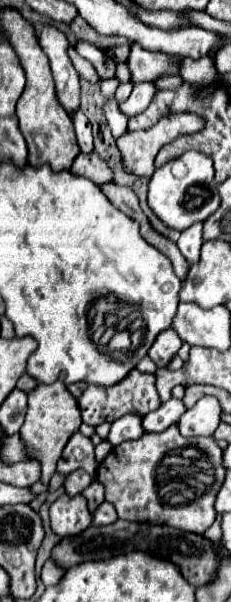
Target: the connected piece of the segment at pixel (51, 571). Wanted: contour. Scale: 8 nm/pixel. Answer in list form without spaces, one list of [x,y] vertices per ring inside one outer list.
[[[46,560],[44,568],[42,568],[42,582],[44,582],[44,586],[52,586],[52,584],[56,584],[56,582],[60,580],[62,574],[64,574],[62,568],[58,568],[52,560]]]

